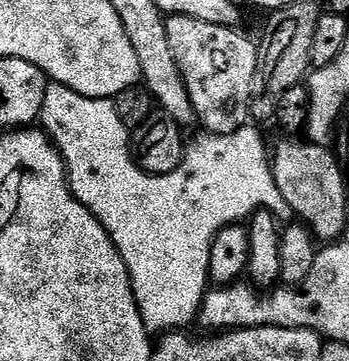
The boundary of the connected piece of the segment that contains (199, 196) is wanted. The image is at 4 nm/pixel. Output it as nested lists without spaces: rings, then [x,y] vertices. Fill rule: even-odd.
[[[51,83],[48,95],[44,95],[40,125],[66,165],[66,180],[74,198],[96,215],[116,251],[120,251],[128,267],[136,307],[147,330],[154,335],[185,330],[186,324],[197,318],[208,292],[210,252],[218,232],[245,222],[259,209],[275,210],[280,203],[270,166],[271,150],[268,145],[266,149],[265,139],[250,123],[228,135],[203,132],[202,137],[185,146],[180,167],[164,175],[146,173],[138,166],[132,156],[131,130],[120,123],[113,100],[85,97],[68,87]]]

